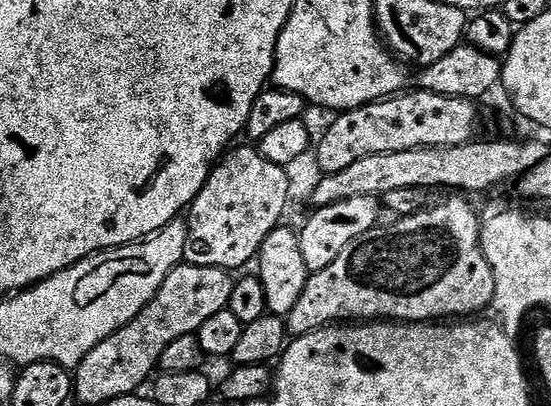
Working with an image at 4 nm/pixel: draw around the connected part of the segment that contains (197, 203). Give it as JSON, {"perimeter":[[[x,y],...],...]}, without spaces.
{"perimeter":[[[254,146],[238,147],[228,150],[215,164],[201,193],[197,193],[186,212],[187,240],[183,257],[193,265],[238,272],[238,267],[258,256],[265,237],[284,222],[283,214],[291,199],[288,168],[273,165]]]}

